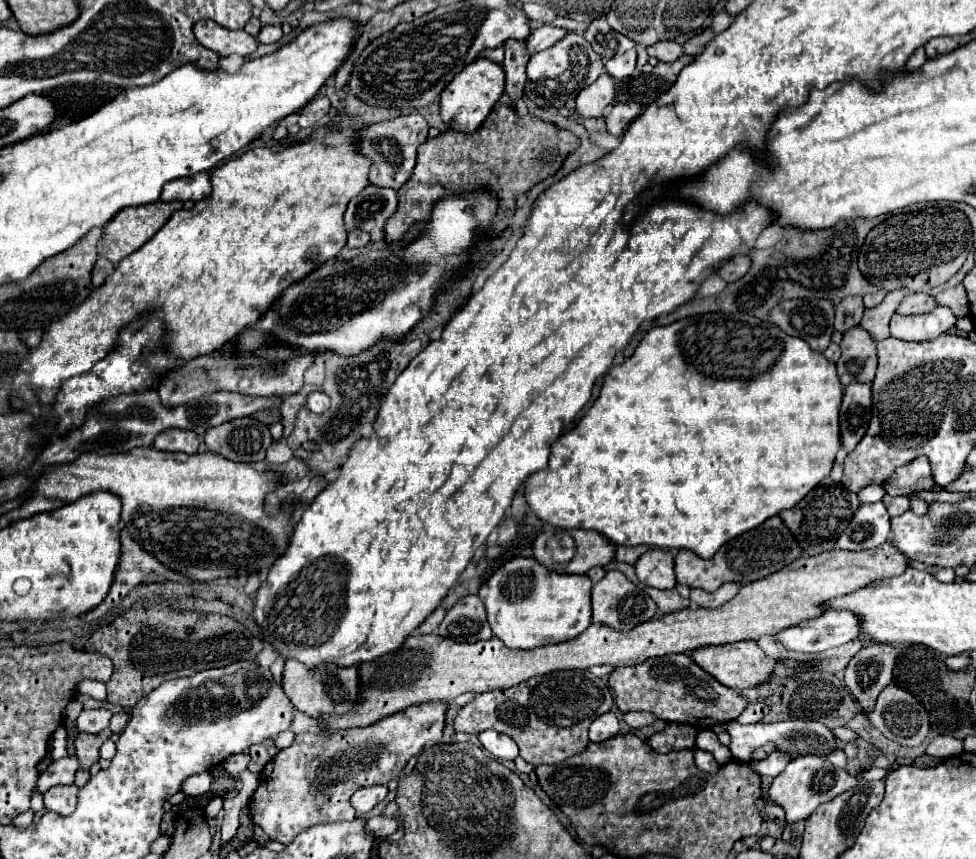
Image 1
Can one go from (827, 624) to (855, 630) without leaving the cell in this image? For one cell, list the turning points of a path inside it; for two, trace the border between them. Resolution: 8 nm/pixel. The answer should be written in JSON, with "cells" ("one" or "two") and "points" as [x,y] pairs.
{"cells":"one","points":[[838,621]]}

